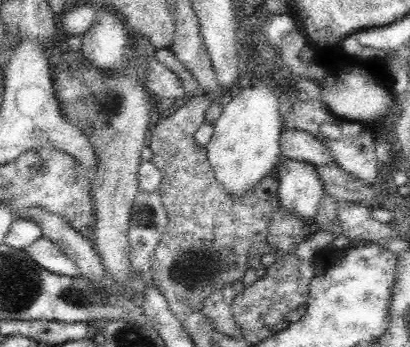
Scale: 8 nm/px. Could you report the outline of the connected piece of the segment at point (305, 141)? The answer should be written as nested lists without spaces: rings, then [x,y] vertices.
[[[303,130],[283,131],[280,135],[280,148],[282,158],[303,160],[318,167],[333,161],[331,150],[328,150],[326,144]]]

